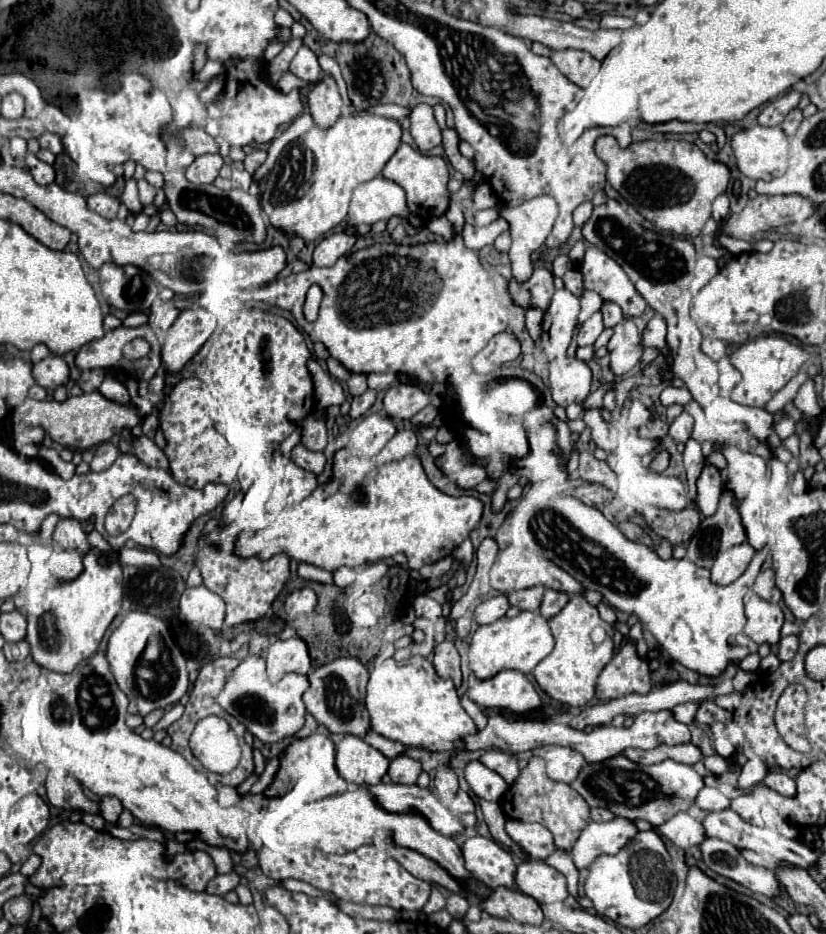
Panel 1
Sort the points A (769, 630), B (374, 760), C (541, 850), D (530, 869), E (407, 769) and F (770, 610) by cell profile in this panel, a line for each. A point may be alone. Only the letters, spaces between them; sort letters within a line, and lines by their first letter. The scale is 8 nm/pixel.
A F
B
C
D
E

